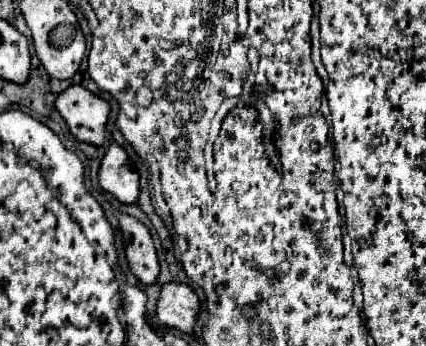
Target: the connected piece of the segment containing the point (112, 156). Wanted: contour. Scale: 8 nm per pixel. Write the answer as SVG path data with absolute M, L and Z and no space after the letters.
M111 143L111 147L105 151L97 177L99 177L99 187L111 193L121 203L137 201L139 177L131 169L127 153L117 143Z

